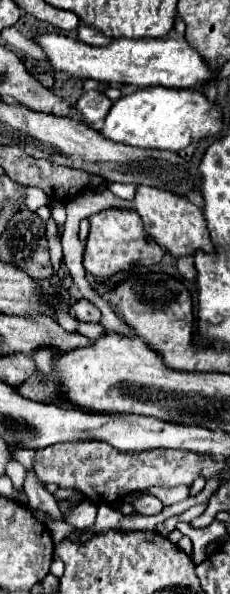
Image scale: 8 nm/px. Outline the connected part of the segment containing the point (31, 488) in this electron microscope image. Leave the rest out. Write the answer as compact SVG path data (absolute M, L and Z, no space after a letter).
M26 472L26 480L24 480L24 494L28 498L28 508L30 510L44 510L52 520L60 522L64 520L64 514L58 506L58 502L54 500L54 496L44 488L44 484L40 480L36 480L34 472Z

